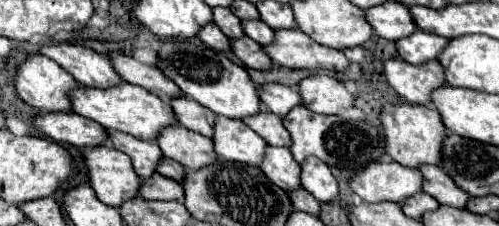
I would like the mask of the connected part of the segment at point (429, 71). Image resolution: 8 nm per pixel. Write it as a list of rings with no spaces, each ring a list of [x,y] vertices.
[[[402,59],[384,61],[384,75],[388,85],[408,103],[430,105],[430,93],[446,85],[438,61],[410,65]]]

